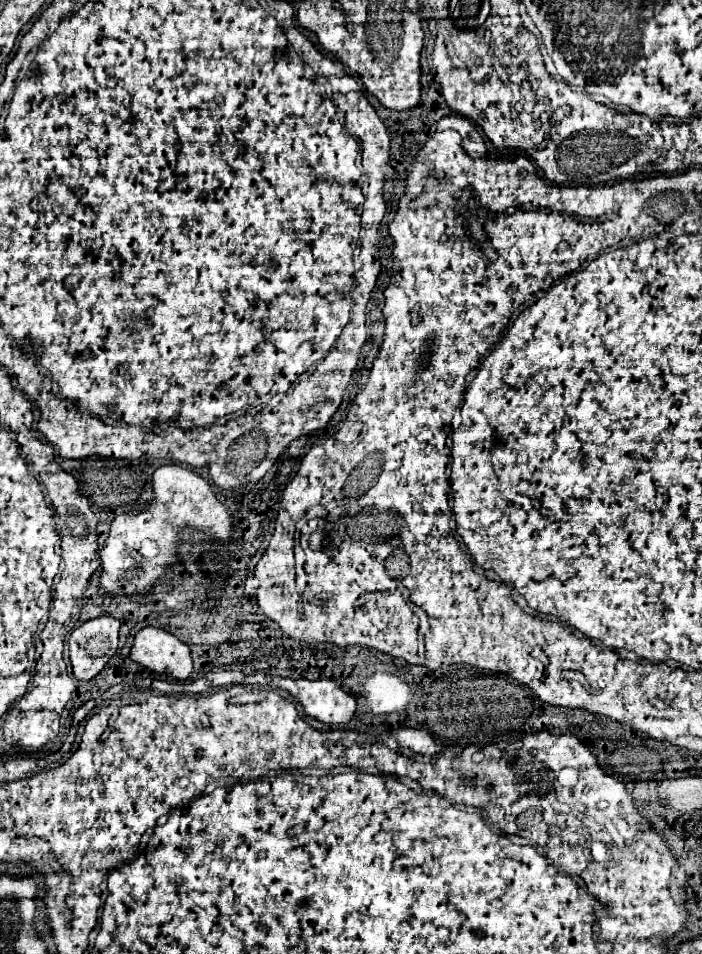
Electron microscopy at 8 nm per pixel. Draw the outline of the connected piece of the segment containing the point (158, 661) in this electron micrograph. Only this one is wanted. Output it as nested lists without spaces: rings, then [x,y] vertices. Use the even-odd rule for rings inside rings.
[[[144,627],[136,633],[130,659],[152,673],[184,681],[192,673],[192,657],[186,643],[158,627]]]

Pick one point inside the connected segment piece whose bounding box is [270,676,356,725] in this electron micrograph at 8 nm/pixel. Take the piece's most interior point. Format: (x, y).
(324, 700)

